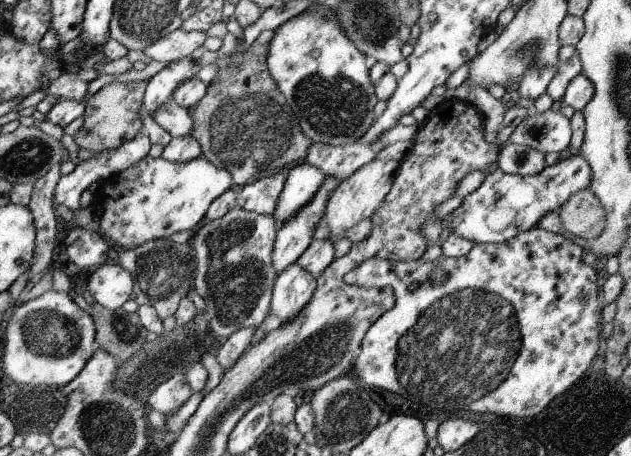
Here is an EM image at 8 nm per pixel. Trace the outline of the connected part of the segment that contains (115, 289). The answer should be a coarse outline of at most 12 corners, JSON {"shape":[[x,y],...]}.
{"shape":[[105,262],[88,278],[93,301],[116,310],[134,290],[117,262]]}

